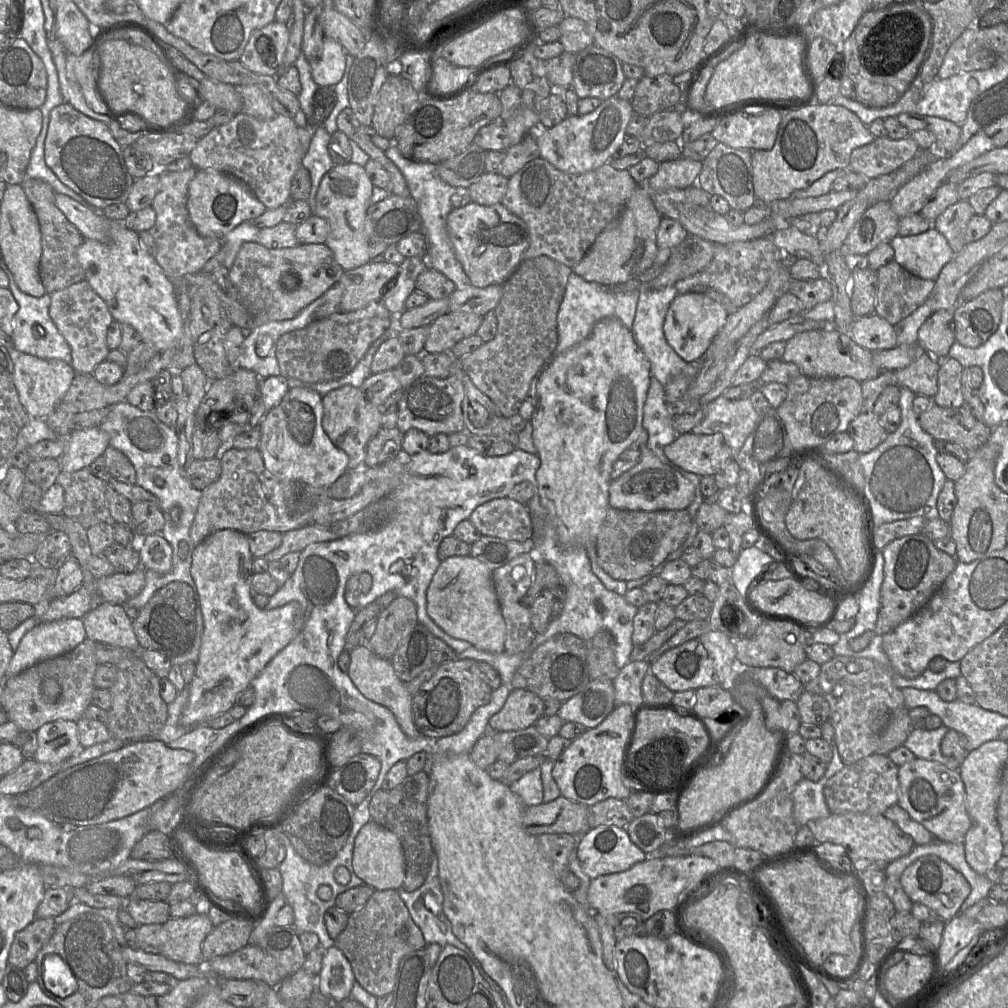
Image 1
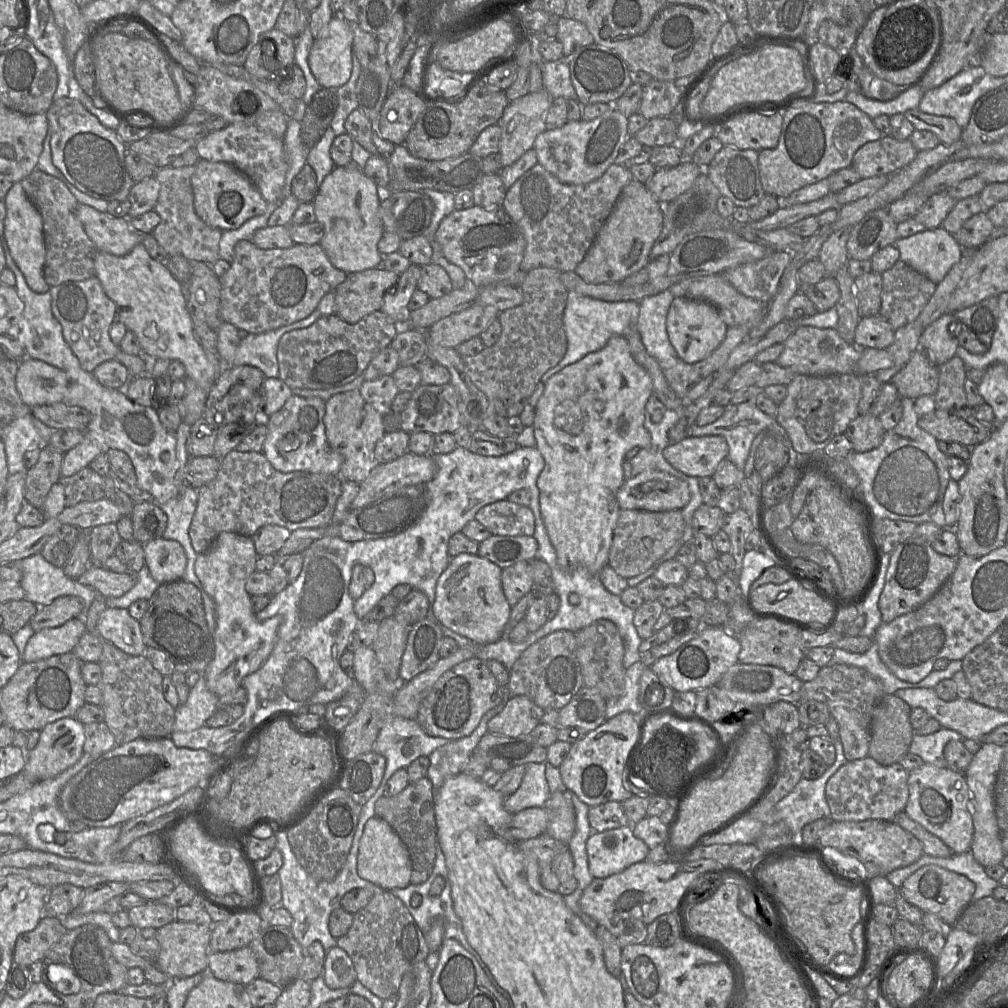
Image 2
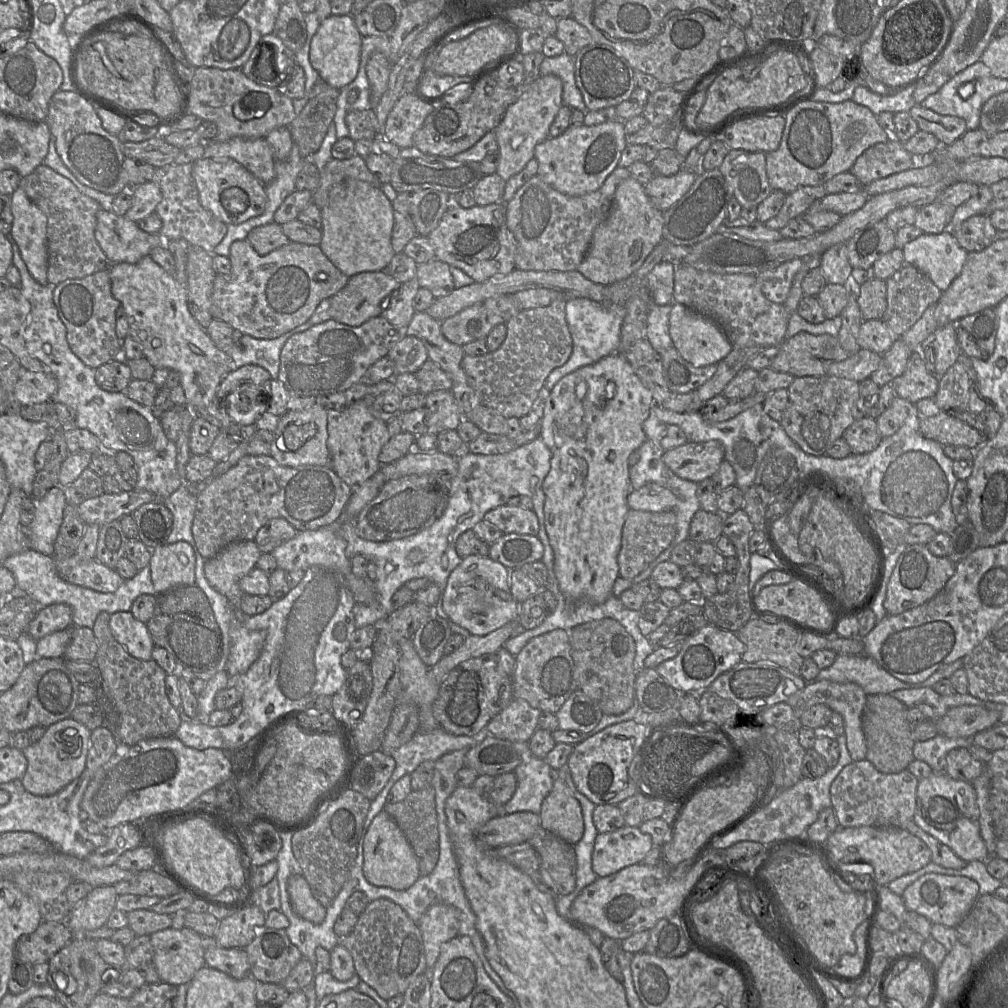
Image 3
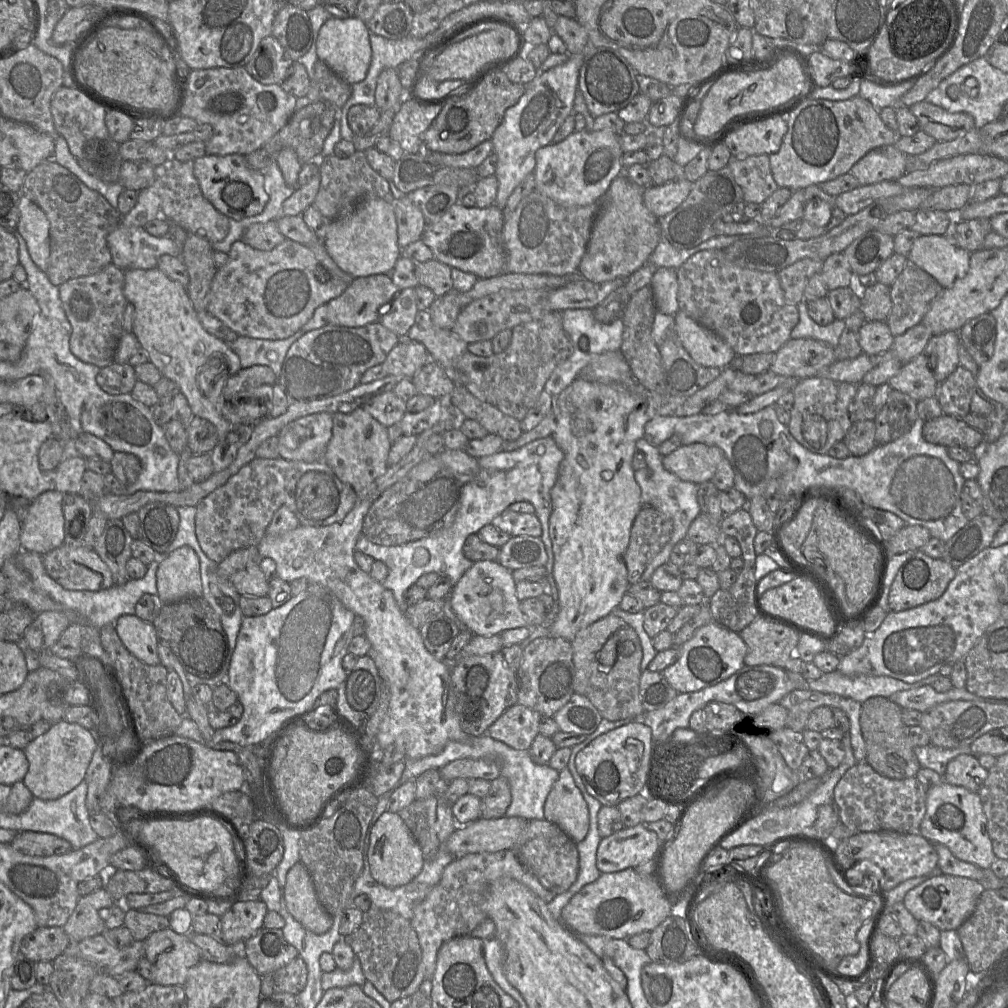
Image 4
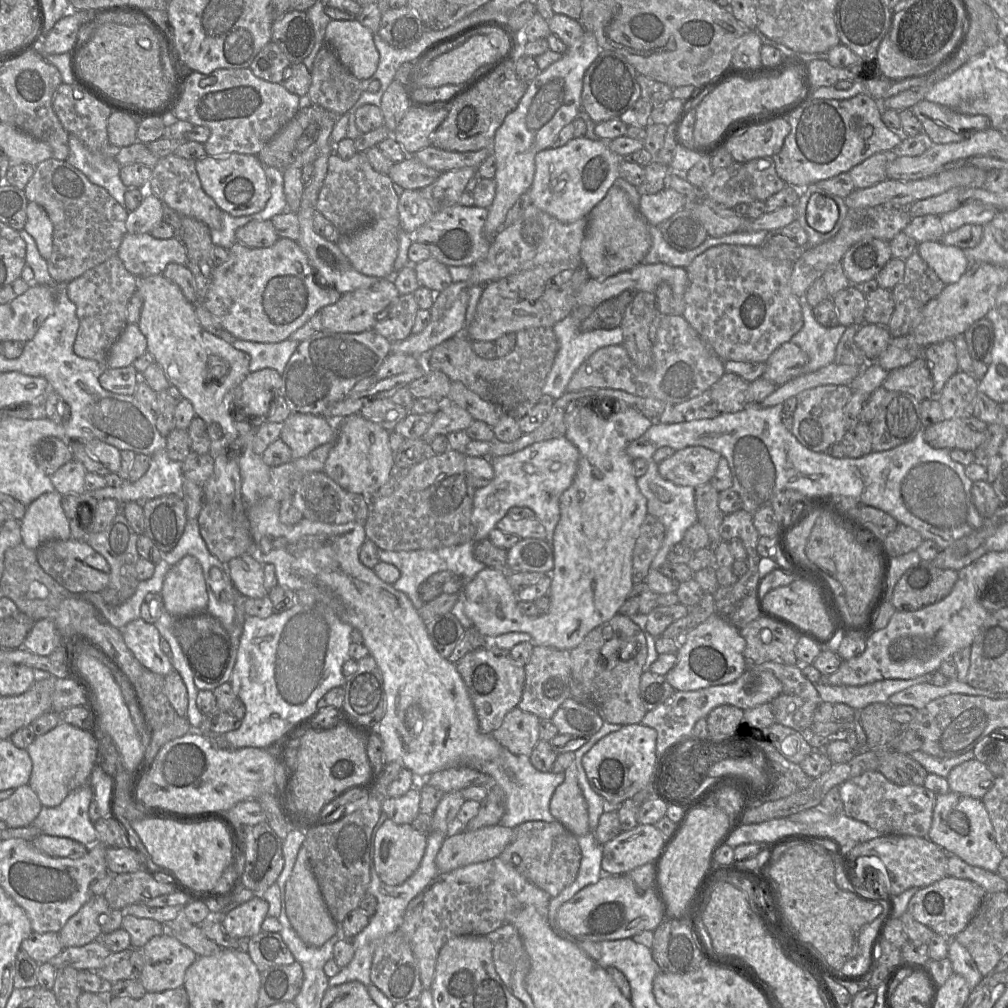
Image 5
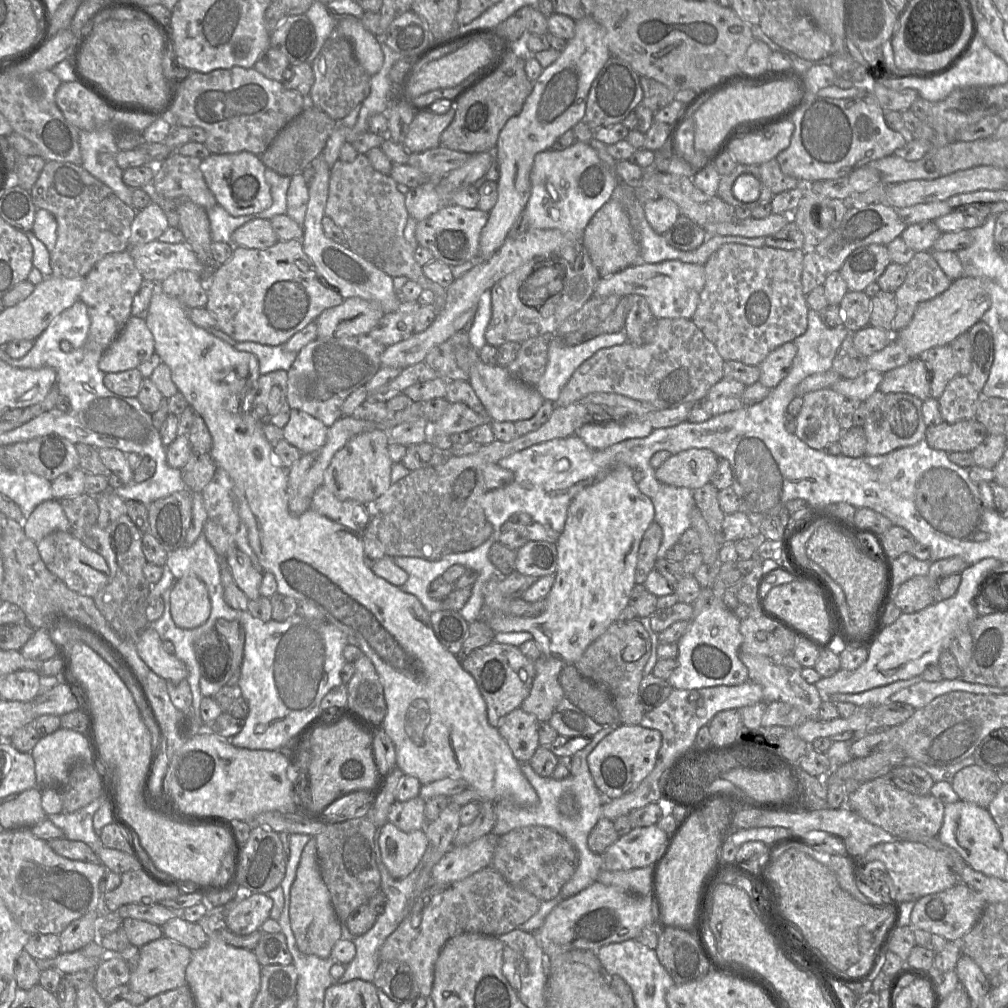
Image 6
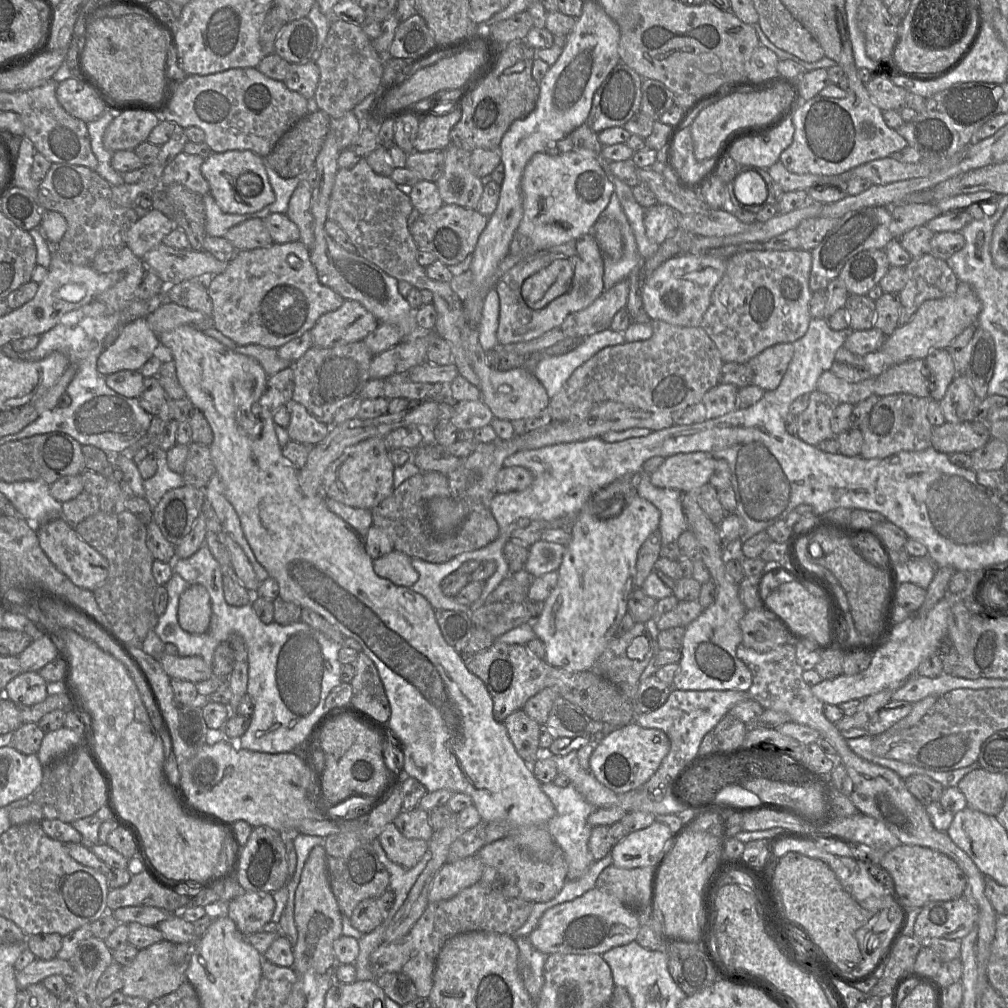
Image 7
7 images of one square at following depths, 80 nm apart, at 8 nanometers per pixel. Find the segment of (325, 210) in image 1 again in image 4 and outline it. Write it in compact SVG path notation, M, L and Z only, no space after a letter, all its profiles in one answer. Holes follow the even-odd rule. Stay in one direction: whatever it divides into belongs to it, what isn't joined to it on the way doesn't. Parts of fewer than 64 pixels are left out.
M372 198L360 203L350 213L329 221L324 246L341 270L353 278L391 271L402 249L398 244L395 203Z

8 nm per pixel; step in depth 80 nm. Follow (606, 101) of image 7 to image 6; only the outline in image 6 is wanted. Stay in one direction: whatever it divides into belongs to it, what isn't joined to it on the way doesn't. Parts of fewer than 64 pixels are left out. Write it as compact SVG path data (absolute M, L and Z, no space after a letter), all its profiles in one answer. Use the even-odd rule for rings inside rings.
M611 55L590 87L583 121L592 130L611 126L622 121L642 102L640 76L626 61Z

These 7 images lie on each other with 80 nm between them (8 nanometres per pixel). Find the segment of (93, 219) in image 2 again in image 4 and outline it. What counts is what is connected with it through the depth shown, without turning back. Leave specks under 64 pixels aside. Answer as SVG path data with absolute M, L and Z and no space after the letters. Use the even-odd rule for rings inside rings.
M119 224L107 237L112 262L123 271L158 267L158 259L168 254L180 257L174 241L167 235L155 237L143 227Z

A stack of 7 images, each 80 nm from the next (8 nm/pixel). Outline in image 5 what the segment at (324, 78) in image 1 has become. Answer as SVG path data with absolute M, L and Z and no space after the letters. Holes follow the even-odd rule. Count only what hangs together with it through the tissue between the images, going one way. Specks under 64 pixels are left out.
M331 20L326 27L325 44L334 50L340 62L356 78L366 80L376 72L379 52L373 40L373 33L358 20Z

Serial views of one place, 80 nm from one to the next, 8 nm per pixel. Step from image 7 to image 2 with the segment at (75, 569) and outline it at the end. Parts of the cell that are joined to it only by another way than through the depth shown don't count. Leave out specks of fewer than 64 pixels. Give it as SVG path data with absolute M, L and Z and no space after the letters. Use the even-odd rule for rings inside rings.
M92 564L78 581L106 598L124 595L134 587L137 579L136 574L115 573L102 568L99 564Z

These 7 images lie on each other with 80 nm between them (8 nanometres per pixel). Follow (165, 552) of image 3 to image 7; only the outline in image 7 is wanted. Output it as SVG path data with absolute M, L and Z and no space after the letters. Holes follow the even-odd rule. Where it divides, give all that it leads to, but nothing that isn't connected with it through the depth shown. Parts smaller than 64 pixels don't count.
M200 584L190 585L180 596L177 610L180 627L191 634L203 634L210 625L211 599Z

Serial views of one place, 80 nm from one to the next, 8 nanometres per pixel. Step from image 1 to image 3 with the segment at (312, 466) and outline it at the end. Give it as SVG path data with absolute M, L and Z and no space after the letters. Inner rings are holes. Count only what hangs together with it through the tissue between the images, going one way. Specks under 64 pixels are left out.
M313 406L301 411L288 410L276 421L270 456L286 467L330 467L327 419L327 409L321 406ZM290 425L301 426L306 433L306 442L296 451L290 451L284 443L284 431Z

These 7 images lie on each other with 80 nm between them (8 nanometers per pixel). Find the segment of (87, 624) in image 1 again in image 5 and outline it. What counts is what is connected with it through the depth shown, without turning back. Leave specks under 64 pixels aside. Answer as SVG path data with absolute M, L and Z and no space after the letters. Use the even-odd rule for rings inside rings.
M140 618L120 630L127 647L145 668L163 676L174 670L171 659L161 649L161 636L154 624Z

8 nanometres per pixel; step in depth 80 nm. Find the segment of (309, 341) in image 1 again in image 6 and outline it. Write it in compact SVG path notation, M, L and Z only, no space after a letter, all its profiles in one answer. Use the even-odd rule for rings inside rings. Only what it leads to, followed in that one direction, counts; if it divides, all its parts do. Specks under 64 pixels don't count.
M369 335L316 338L298 352L287 371L286 402L291 409L306 412L331 427L342 417L342 406L348 396L365 386L381 368L385 348Z

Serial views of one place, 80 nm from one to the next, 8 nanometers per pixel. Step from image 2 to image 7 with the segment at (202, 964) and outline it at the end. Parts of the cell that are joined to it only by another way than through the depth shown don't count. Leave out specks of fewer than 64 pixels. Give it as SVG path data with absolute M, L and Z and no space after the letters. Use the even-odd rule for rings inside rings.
M163 939L139 950L135 959L122 967L122 993L151 1002L177 990L186 981L186 961L183 964L175 963L175 948L176 944Z

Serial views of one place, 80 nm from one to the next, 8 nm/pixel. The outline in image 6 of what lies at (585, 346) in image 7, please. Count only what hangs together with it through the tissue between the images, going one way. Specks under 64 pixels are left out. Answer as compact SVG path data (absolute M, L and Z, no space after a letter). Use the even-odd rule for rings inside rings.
M624 331L600 334L586 342L568 346L563 337L551 337L548 362L536 389L545 400L555 402L575 370L597 351L627 342Z

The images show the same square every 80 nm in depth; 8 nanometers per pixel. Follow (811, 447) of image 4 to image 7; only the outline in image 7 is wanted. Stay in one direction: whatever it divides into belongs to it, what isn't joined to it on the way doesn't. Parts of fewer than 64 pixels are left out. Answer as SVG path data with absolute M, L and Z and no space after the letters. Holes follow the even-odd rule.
M817 390L809 394L807 408L797 416L797 437L811 446L835 438L831 430L831 418L837 403Z

